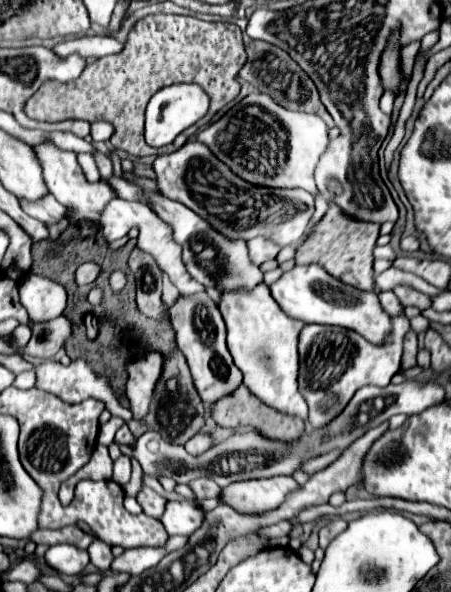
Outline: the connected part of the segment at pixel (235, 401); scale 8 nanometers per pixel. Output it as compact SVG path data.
M240 384L234 392L222 396L220 400L216 400L210 406L210 416L220 426L234 428L234 426L248 424L248 426L258 428L258 432L262 432L264 436L270 436L270 438L276 438L276 440L298 440L298 436L302 436L302 432L304 432L302 418L292 416L292 414L284 414L284 412L278 412L278 410L270 408L268 404L264 404L262 400L258 400L244 384Z

